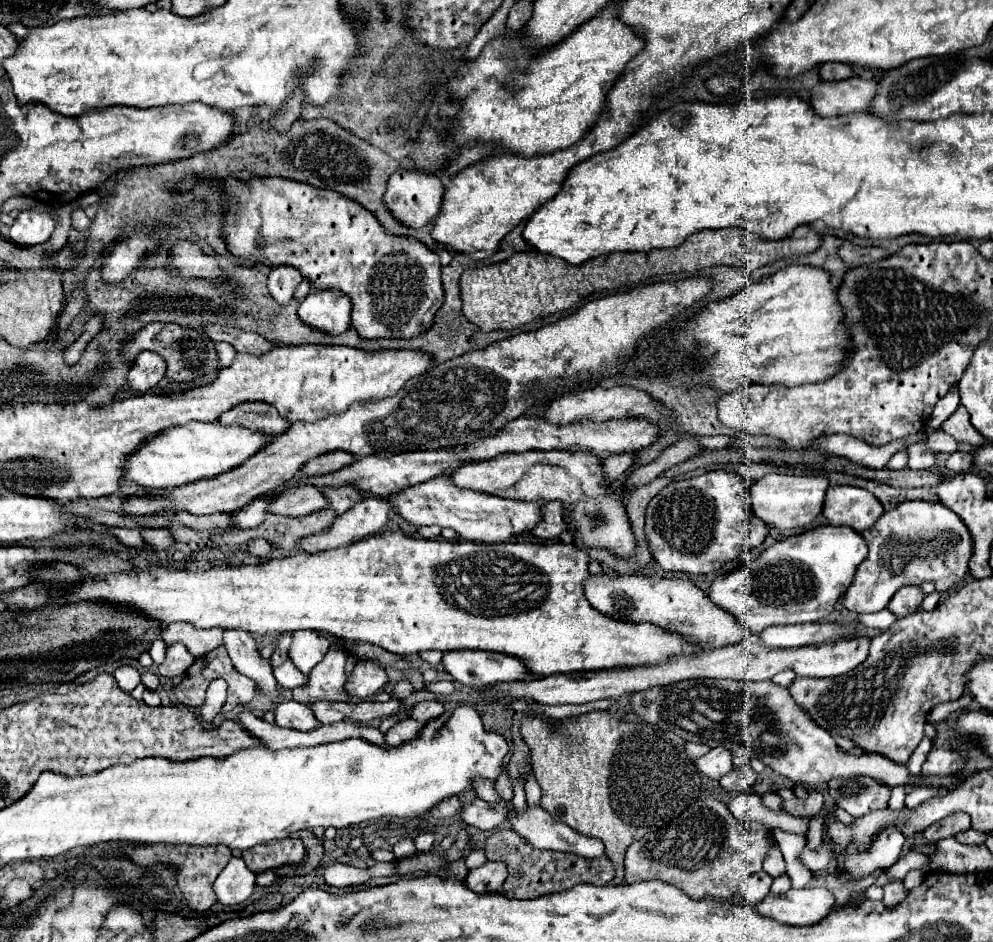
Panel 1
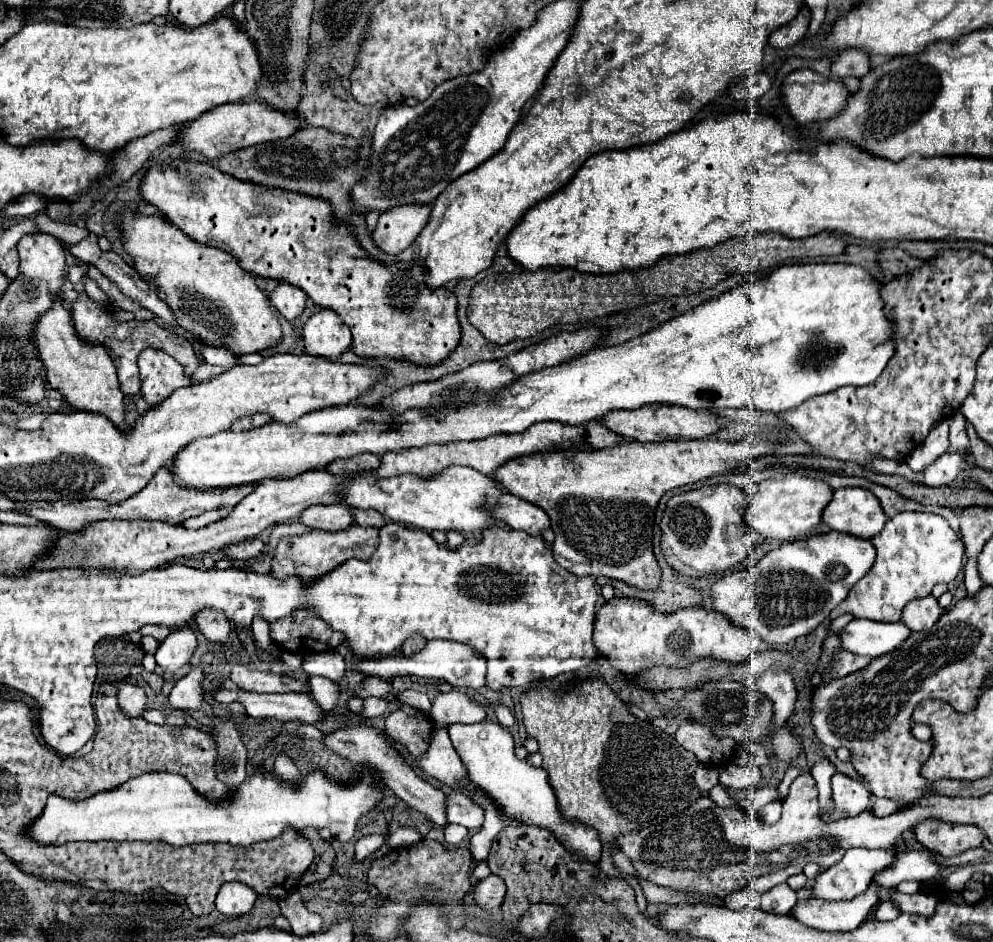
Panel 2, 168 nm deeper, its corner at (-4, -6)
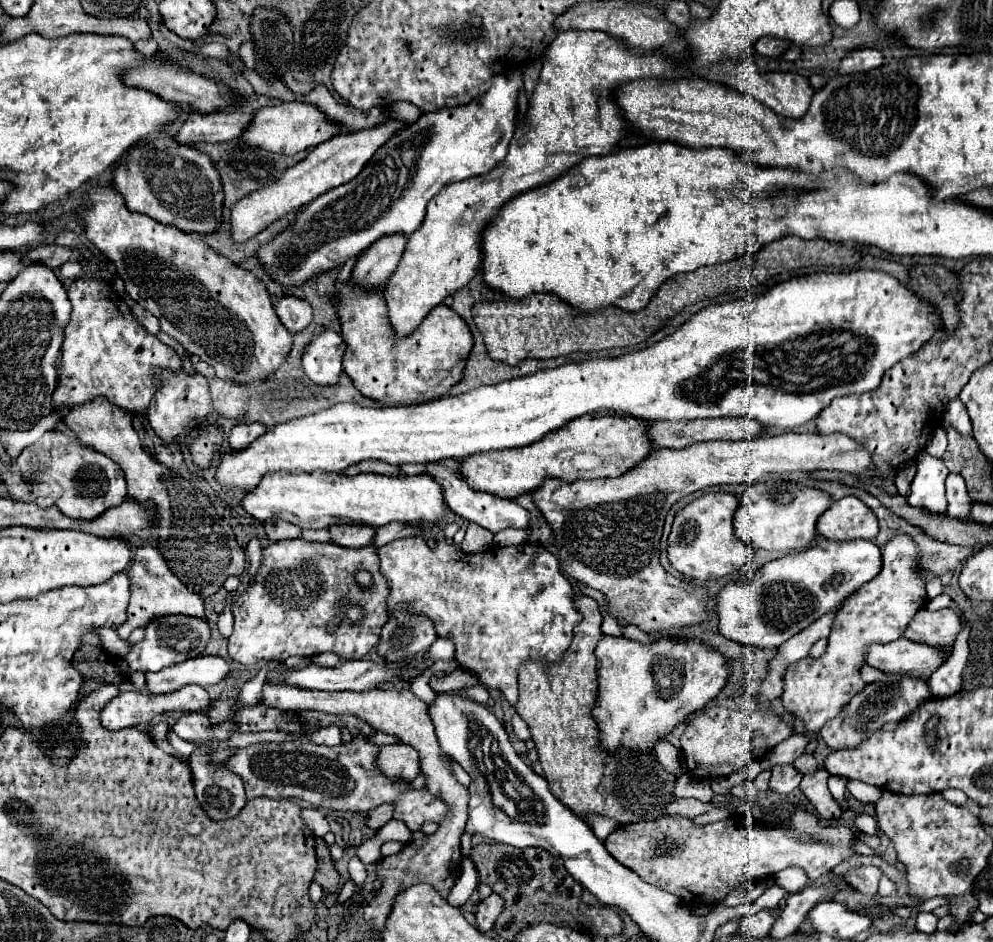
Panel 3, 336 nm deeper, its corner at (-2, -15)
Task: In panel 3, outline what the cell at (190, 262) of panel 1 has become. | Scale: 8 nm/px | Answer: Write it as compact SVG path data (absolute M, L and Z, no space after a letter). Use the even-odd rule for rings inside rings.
M112 187L92 189L86 201L90 201L90 209L82 215L86 235L108 259L116 263L128 295L156 315L160 329L180 341L188 353L196 353L202 361L210 363L220 379L248 385L256 379L266 379L286 361L292 349L292 335L282 327L260 279L218 255L202 239L186 235L170 225L162 225L142 213L132 213L122 195Z

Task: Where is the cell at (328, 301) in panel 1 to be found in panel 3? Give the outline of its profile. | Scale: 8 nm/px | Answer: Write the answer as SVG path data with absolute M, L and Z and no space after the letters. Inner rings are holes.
M322 329L302 353L304 373L316 385L334 385L342 373L342 357L346 345L334 329Z

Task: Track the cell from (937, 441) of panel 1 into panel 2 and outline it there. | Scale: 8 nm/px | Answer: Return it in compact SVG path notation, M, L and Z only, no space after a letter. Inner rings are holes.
M958 410L950 416L950 450L964 450L968 446L968 434L966 434L966 418Z

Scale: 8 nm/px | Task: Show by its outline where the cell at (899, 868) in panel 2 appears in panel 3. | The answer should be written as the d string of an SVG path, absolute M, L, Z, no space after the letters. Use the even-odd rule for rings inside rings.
M858 867L850 873L846 873L846 879L850 879L852 887L868 897L878 895L878 883L882 879L882 871L878 867Z

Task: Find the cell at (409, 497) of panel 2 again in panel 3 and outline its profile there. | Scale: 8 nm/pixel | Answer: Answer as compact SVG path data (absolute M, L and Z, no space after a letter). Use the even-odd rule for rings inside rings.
M314 473L314 475L266 475L262 487L248 491L242 507L256 519L284 519L298 527L322 529L334 523L364 523L388 525L400 521L404 525L430 523L436 525L446 513L444 489L430 475L374 475L360 473L348 477L344 473Z

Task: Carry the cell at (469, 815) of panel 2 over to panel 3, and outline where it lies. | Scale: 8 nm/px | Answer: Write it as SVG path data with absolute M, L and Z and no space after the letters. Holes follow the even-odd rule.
M354 737L352 743L340 743L336 747L322 747L312 743L264 743L240 749L228 767L238 773L246 787L246 797L270 797L286 799L298 797L318 809L334 811L360 811L366 813L382 803L396 803L394 819L404 821L412 831L420 831L428 821L442 821L448 815L448 805L430 795L426 789L410 789L408 783L388 781L378 767L374 767L374 755L380 747Z

